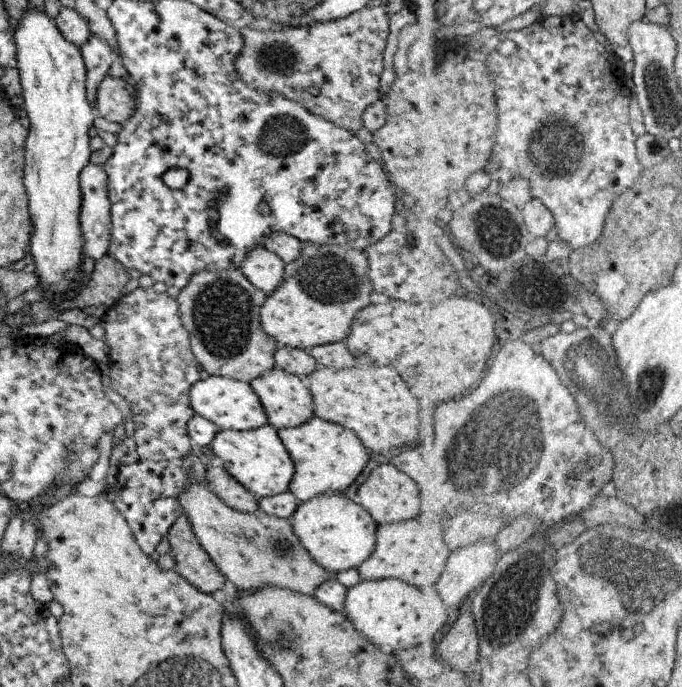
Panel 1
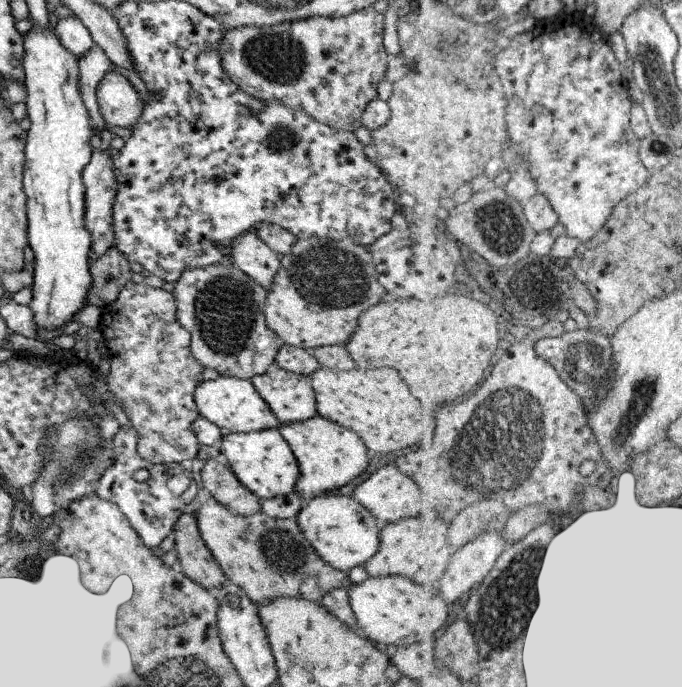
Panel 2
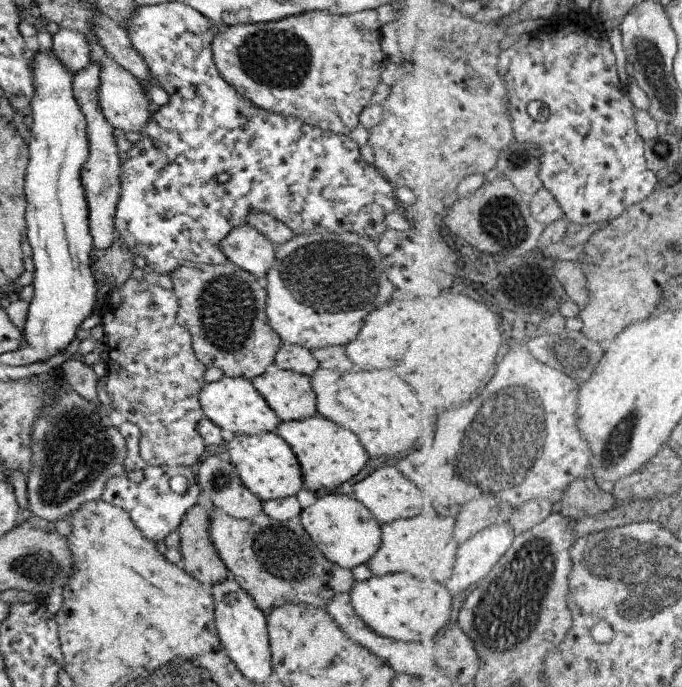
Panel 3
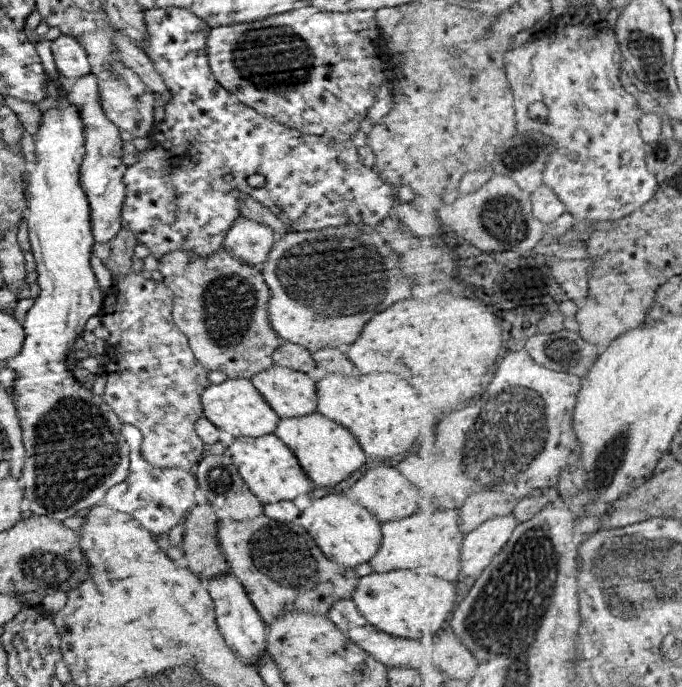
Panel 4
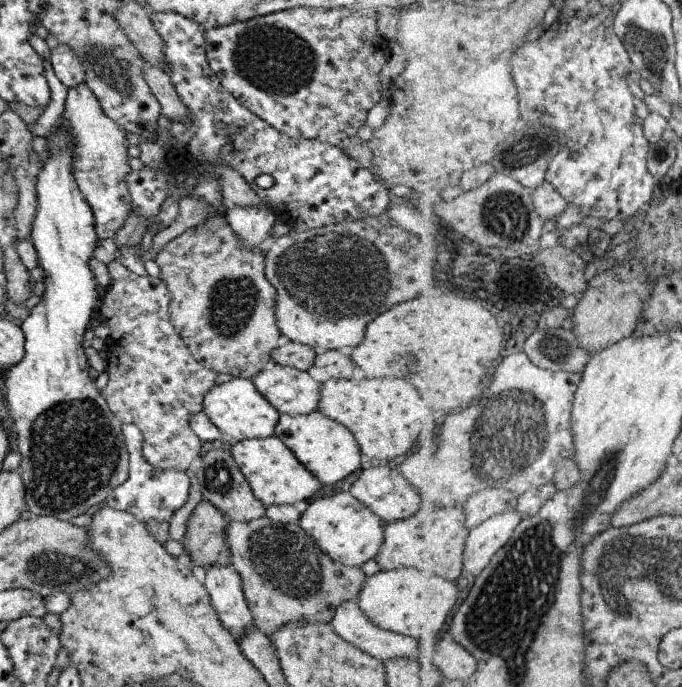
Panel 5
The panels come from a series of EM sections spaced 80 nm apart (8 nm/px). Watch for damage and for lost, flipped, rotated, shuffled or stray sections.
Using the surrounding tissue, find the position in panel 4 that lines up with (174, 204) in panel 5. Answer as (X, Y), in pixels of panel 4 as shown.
(174, 204)

